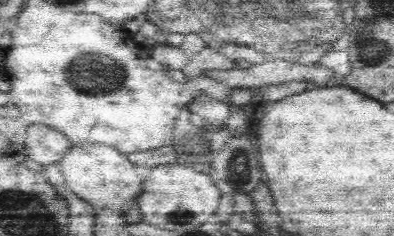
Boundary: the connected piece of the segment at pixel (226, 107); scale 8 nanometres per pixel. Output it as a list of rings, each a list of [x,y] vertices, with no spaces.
[[[198,94],[191,102],[188,102],[186,108],[189,113],[195,113],[204,119],[204,124],[209,129],[221,129],[233,112],[231,104],[216,98],[210,94]]]

